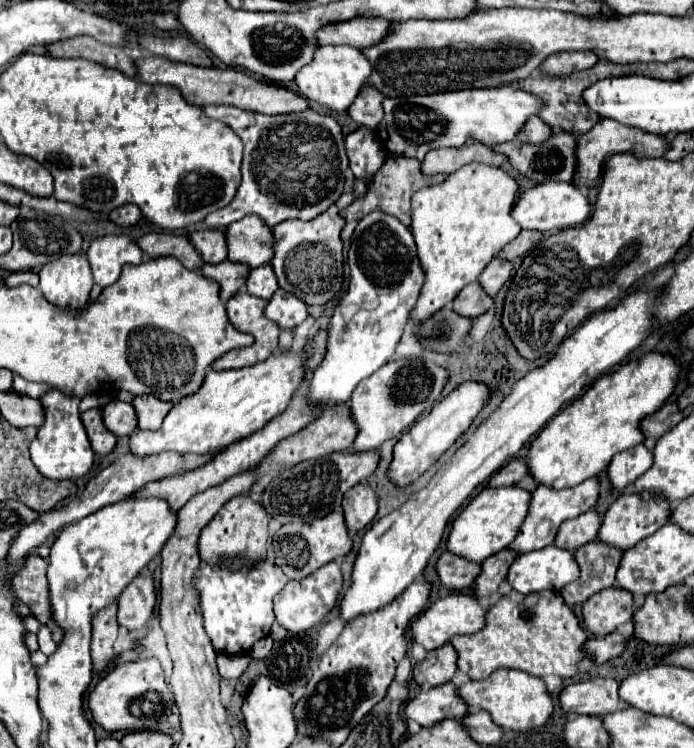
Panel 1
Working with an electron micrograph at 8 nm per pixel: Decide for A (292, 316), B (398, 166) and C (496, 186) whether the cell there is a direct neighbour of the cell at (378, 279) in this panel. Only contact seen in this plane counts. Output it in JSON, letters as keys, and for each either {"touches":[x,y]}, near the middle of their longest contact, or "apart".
{"A":"apart","B":{"touches":[384,213]},"C":{"touches":[421,272]}}

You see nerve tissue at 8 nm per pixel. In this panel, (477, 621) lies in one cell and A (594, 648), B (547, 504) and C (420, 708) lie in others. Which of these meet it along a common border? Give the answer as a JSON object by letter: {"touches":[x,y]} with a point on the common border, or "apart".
{"A":"apart","B":"apart","C":"apart"}

